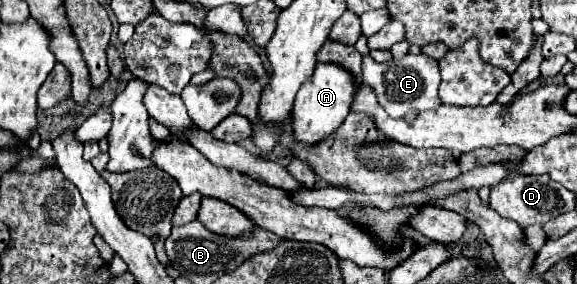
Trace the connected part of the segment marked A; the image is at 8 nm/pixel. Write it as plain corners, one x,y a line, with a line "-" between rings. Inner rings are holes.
317,62
313,76
299,88
293,106
293,130
295,138
303,144
313,144
323,140
337,130
343,118
349,114
349,106
355,96
355,76
345,70
341,64
333,62

